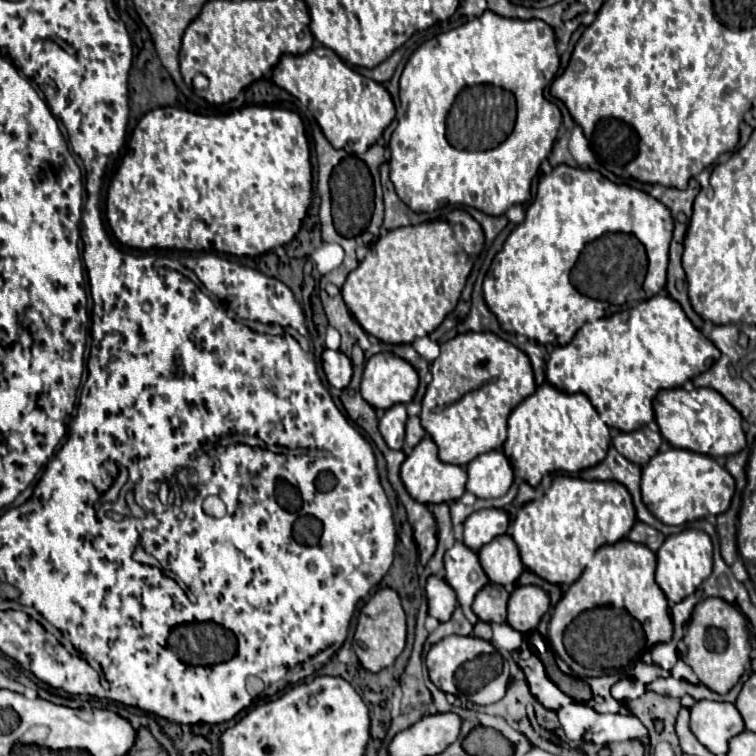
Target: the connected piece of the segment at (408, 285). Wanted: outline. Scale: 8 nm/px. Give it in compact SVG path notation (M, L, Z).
M452 210L444 220L404 226L380 236L366 258L352 270L342 286L342 296L358 324L372 336L388 344L410 344L414 338L428 336L454 310L466 278L484 248L484 232L466 210Z

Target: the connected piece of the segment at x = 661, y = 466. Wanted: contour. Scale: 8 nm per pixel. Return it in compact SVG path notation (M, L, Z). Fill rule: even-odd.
M670 448L666 452L658 452L658 456L642 468L642 500L664 524L680 526L684 522L706 518L708 514L722 514L728 510L732 496L732 474L706 454Z

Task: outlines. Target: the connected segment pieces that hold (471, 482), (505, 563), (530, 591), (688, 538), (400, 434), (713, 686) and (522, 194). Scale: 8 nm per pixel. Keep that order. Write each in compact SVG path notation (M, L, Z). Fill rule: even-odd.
M492 450L474 458L466 466L466 472L468 472L466 490L472 492L476 498L504 496L514 480L510 460L506 460L502 450Z
M508 534L496 536L490 544L486 544L478 552L478 558L480 558L480 564L486 572L486 576L490 578L490 582L496 582L502 586L514 584L524 570L520 552L518 552L512 536L508 536Z
M518 586L508 600L508 624L518 632L530 632L550 608L550 598L540 586Z
M686 528L678 534L672 534L664 540L662 548L656 552L658 566L656 566L656 582L664 590L670 602L682 602L690 596L710 574L712 574L712 542L710 536L702 530Z
M394 404L380 418L380 434L384 436L386 444L392 450L402 450L402 446L404 446L404 426L406 426L406 420L408 420L408 414L406 414L404 404Z
M722 598L700 600L688 622L688 632L684 636L684 642L688 648L684 662L692 666L700 682L710 690L726 694L742 678L744 662L748 662L750 656L750 644L748 644L746 618L736 606L728 604Z
M484 12L482 16L450 30L438 34L436 38L424 42L408 58L404 72L400 76L400 102L404 116L400 118L396 130L390 138L390 180L404 204L414 208L414 212L434 212L438 206L472 206L490 216L504 214L510 206L530 200L532 178L538 174L542 160L550 154L558 130L562 126L562 114L556 104L544 98L544 86L552 82L560 66L556 52L556 34L542 20L514 20L504 18L494 12ZM474 84L492 84L510 90L518 102L518 120L514 132L496 148L484 152L456 150L446 140L446 116L458 96L458 92Z

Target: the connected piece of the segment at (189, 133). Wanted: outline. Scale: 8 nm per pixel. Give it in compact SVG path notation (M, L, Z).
M174 106L156 108L142 116L136 124L132 138L128 142L128 154L124 156L110 188L106 200L106 220L116 236L116 240L128 248L176 248L176 250L194 250L194 252L222 252L232 256L262 256L276 246L284 246L296 238L300 232L302 220L306 218L308 206L312 202L312 164L310 164L310 144L304 132L300 116L292 110L272 108L272 106L246 106L226 116L200 116L188 110Z

